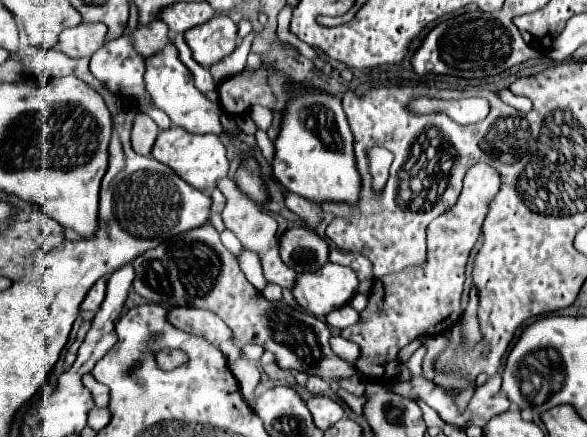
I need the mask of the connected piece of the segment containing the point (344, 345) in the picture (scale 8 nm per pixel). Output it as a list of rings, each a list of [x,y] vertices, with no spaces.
[[[334,335],[332,339],[330,339],[330,345],[334,347],[334,353],[336,355],[340,355],[344,361],[348,361],[350,365],[356,365],[356,361],[358,361],[358,357],[360,357],[360,347],[356,345],[356,343],[352,343],[352,341],[346,341],[346,339],[342,339],[340,335]]]

